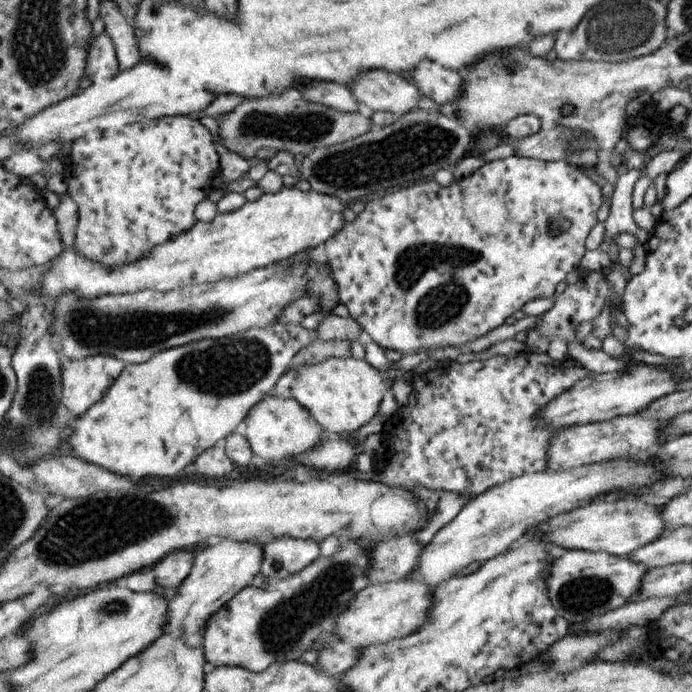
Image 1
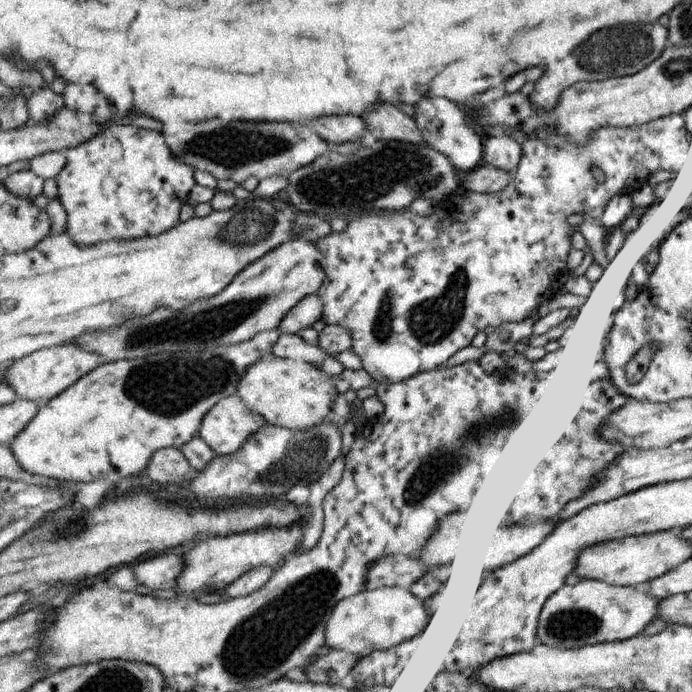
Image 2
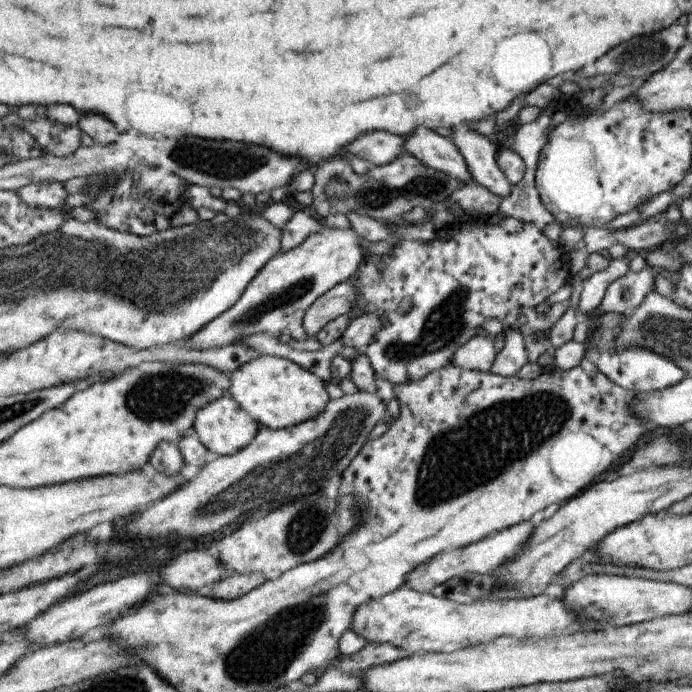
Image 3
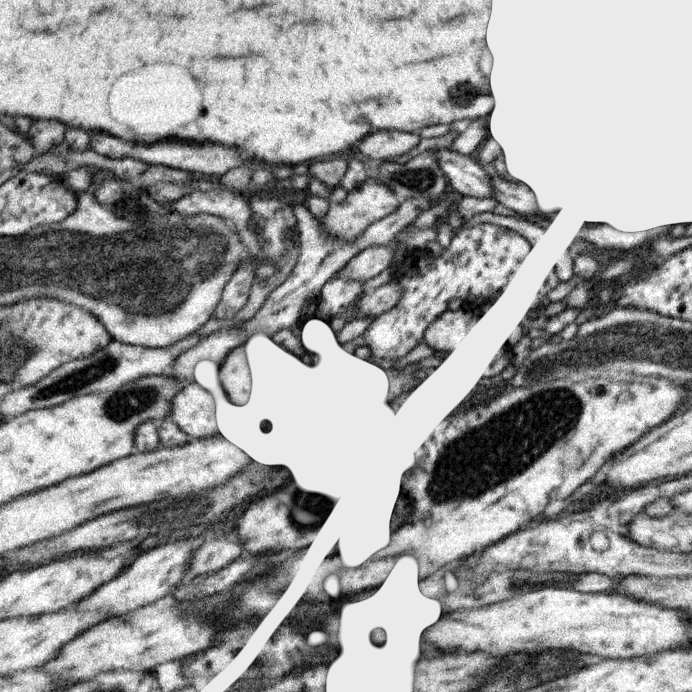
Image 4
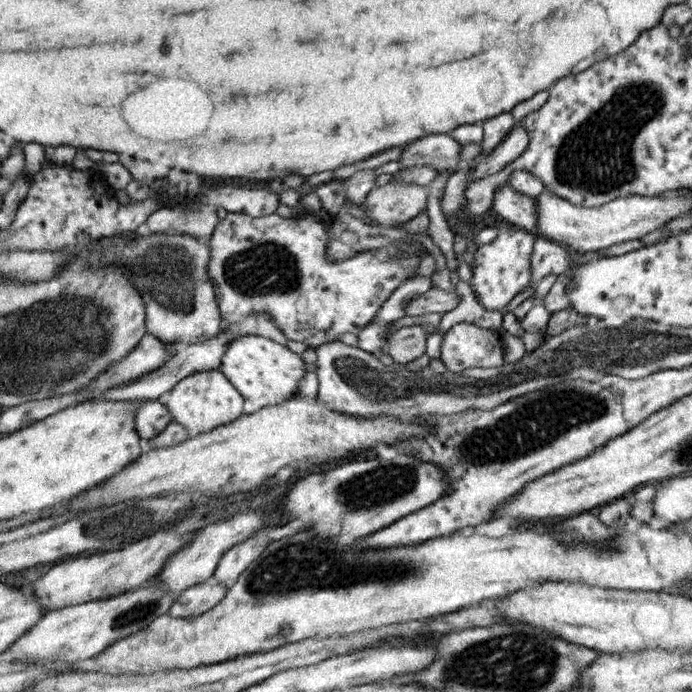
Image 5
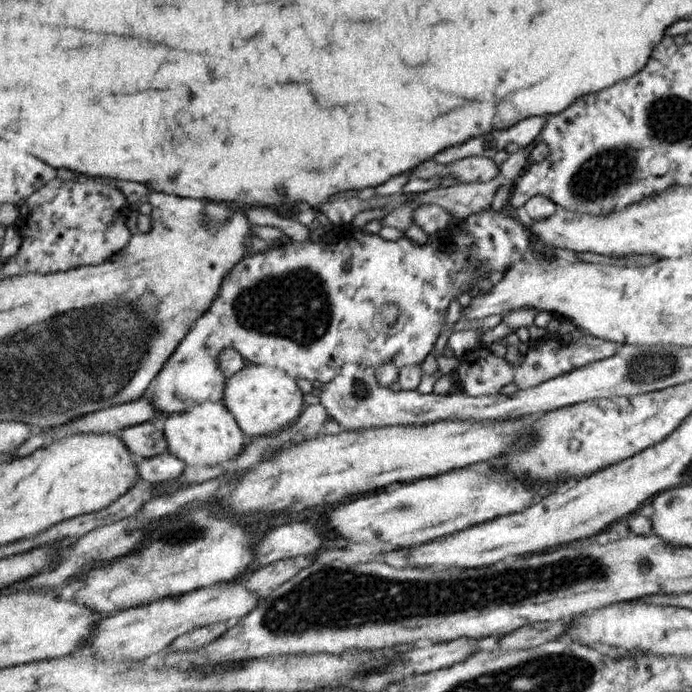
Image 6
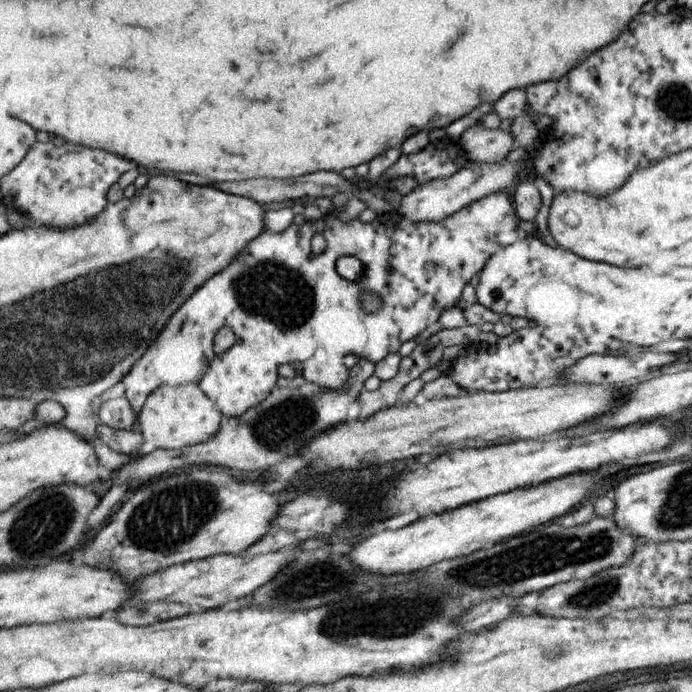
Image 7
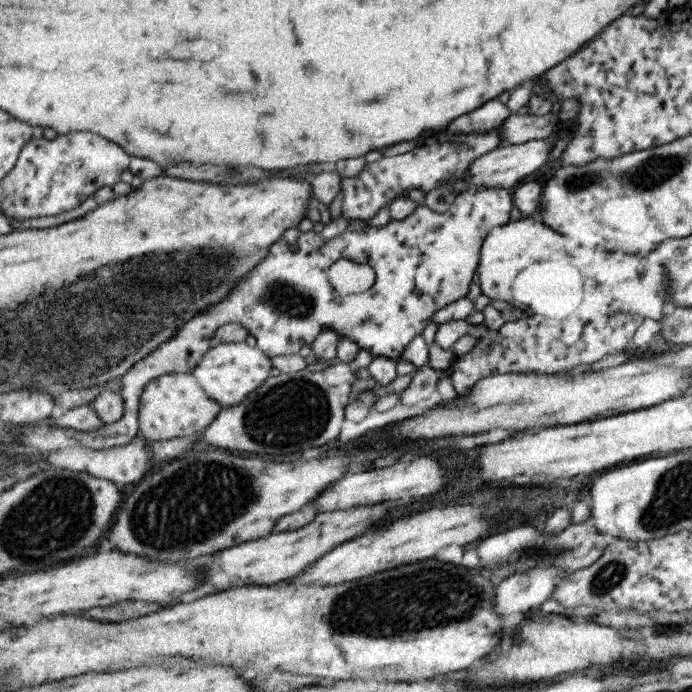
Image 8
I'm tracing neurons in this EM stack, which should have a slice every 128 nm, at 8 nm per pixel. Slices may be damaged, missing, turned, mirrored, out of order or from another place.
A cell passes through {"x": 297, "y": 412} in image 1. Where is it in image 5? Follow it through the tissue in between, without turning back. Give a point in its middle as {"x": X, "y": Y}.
{"x": 208, "y": 400}

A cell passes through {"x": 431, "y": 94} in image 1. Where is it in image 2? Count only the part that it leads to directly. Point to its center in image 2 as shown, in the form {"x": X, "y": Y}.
{"x": 444, "y": 126}

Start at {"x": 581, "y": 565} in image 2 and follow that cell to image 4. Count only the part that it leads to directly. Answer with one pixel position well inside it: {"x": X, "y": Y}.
{"x": 681, "y": 532}

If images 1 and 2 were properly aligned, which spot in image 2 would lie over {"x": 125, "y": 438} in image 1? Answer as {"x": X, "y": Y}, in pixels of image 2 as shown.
{"x": 92, "y": 443}

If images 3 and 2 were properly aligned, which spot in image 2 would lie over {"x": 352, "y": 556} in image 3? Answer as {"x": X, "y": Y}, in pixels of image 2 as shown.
{"x": 344, "y": 552}

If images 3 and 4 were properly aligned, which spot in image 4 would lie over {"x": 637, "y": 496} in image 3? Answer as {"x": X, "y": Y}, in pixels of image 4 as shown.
{"x": 630, "y": 498}

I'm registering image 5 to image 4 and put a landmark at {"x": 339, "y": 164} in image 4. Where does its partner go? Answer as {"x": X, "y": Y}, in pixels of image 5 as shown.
{"x": 348, "y": 175}

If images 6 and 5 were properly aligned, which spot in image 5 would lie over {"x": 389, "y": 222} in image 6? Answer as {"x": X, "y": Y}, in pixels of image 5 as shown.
{"x": 375, "y": 201}

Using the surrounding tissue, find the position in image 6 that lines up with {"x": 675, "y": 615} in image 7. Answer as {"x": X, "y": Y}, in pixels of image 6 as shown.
{"x": 684, "y": 637}

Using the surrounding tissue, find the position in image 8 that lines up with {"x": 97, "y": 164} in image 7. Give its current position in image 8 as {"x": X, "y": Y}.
{"x": 96, "y": 168}

